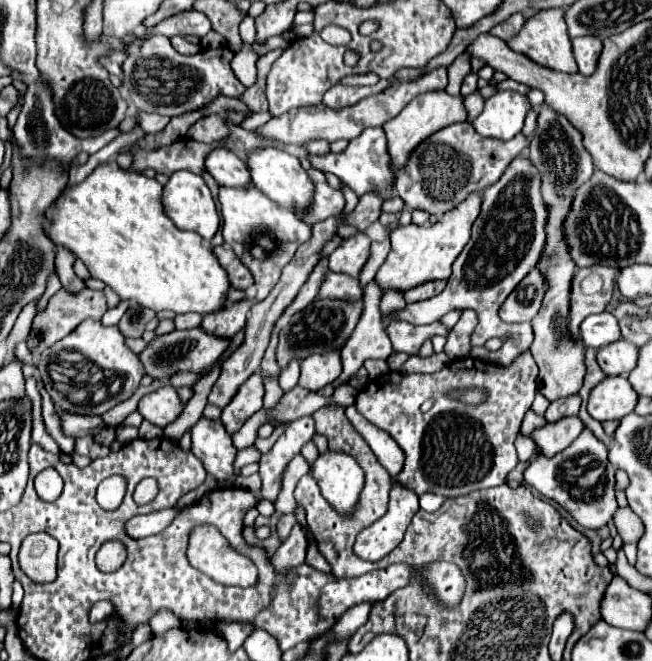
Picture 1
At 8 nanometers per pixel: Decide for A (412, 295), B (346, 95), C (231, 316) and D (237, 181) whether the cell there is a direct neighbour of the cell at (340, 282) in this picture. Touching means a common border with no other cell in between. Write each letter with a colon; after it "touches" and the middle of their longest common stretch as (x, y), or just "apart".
A: apart
B: apart
C: apart
D: apart

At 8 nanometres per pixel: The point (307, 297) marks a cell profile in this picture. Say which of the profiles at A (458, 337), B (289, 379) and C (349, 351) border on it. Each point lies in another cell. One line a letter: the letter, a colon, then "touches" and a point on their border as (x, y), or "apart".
A: apart
B: apart
C: apart

